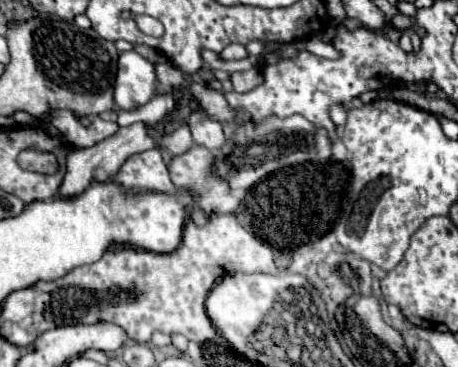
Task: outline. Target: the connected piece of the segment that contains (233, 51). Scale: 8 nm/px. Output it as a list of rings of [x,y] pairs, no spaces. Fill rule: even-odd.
[[[235,43],[235,45],[229,45],[229,47],[221,53],[221,57],[223,57],[225,61],[231,61],[231,59],[245,59],[245,57],[247,57],[247,51],[245,51],[243,45]]]

